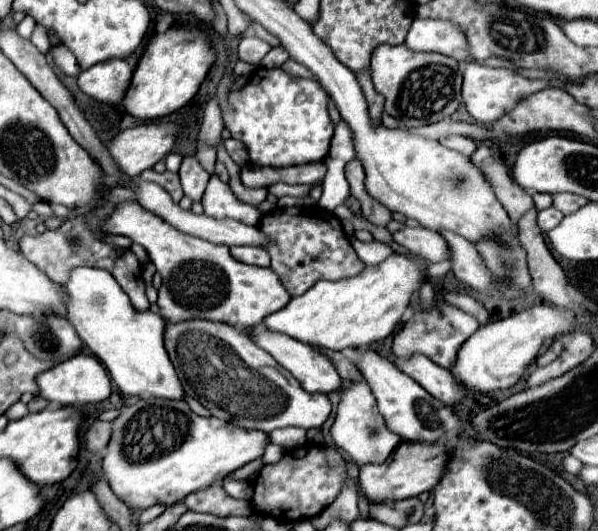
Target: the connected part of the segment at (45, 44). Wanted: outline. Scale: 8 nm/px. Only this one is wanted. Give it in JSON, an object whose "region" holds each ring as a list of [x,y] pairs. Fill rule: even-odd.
{"region":[[[36,24],[35,29],[31,36],[31,42],[41,51],[46,54],[50,48],[51,43],[49,40],[47,29],[40,24]]]}

